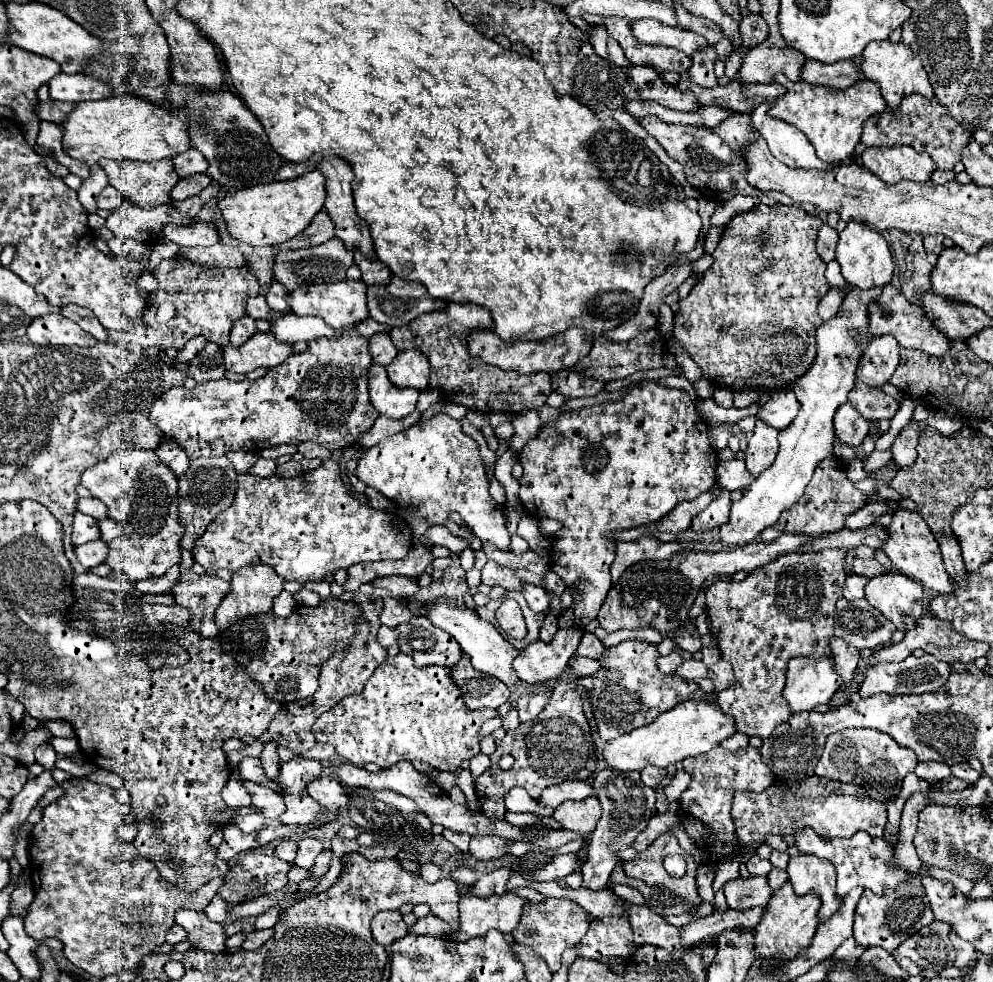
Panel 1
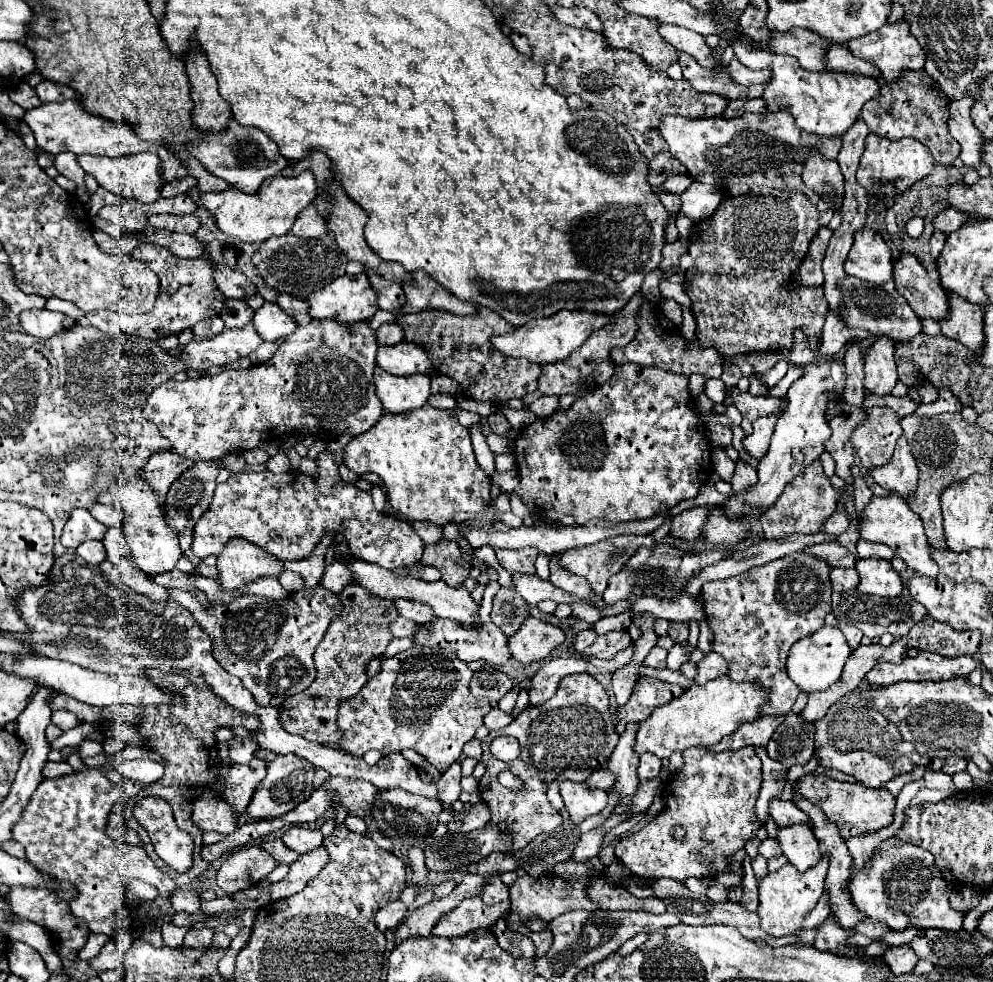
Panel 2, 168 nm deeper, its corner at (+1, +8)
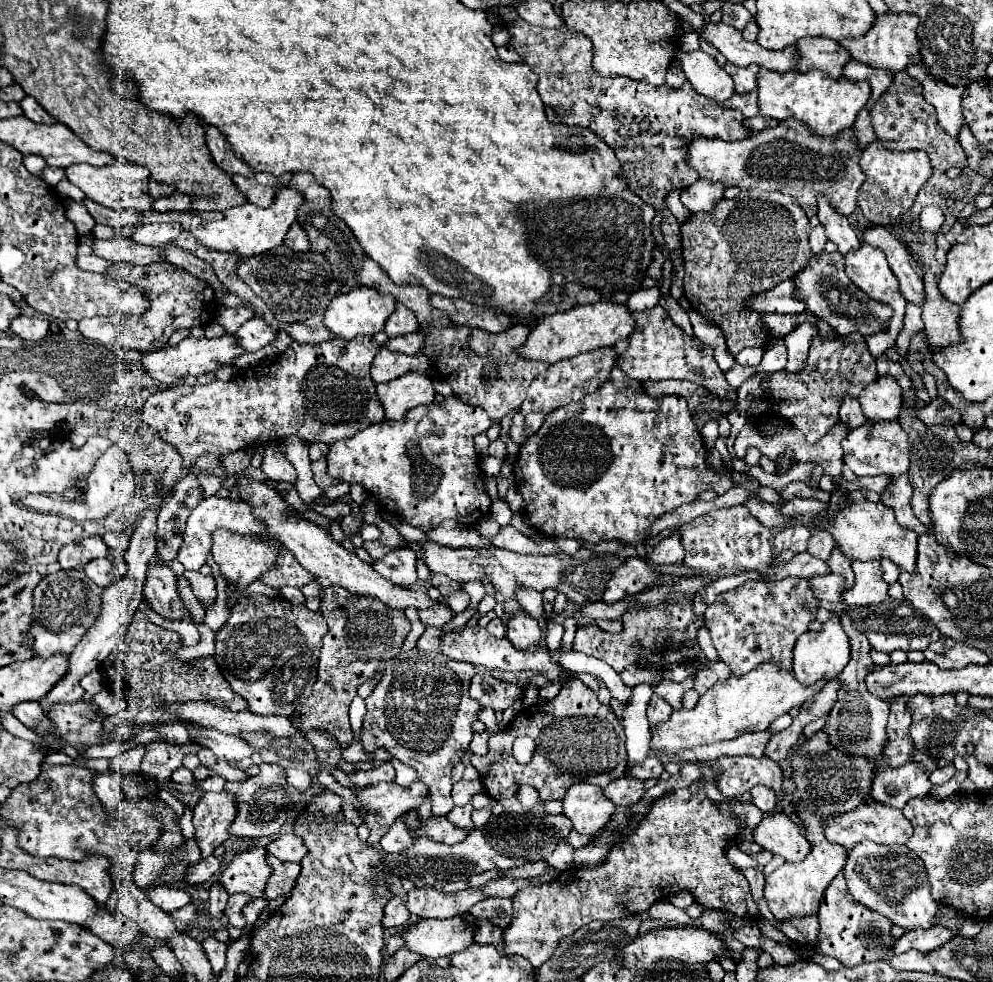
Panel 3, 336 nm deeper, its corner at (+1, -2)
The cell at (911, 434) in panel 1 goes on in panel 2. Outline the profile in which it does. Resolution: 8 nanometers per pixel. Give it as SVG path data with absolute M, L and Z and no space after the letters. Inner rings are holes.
M905 437L897 441L897 447L895 447L895 453L893 453L891 461L885 467L877 467L877 469L869 471L869 475L883 489L895 491L905 501L911 501L913 491L917 489L919 471L917 471L915 459L909 451L909 445L907 445Z

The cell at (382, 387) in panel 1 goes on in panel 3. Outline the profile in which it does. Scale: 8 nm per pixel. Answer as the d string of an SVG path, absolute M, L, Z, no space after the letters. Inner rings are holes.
M413 371L395 381L377 385L377 397L385 409L385 417L401 421L409 409L433 403L435 391L427 375Z

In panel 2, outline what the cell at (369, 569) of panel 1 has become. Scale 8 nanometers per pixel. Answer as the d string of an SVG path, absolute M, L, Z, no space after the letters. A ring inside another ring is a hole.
M333 561L331 565L325 567L323 577L321 577L321 585L323 585L327 591L341 593L347 583L351 583L351 575L349 575L349 569L345 567L345 563Z

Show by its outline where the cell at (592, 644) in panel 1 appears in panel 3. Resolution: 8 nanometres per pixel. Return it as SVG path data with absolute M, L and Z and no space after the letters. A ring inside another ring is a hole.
M677 599L651 609L635 607L623 615L622 622L621 633L607 633L597 625L579 627L573 641L573 651L601 659L607 665L611 665L617 673L621 673L625 667L633 663L643 663L653 669L663 669L669 663L677 661L705 659L703 651L697 645L697 631L705 625L705 621L703 617L697 617L693 613L691 599Z

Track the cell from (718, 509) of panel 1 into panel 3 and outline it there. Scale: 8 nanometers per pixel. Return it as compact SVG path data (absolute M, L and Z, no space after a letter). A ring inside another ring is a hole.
M673 533L673 535L661 539L653 547L651 555L647 555L647 561L657 563L657 565L669 565L669 563L679 563L683 555L685 555L685 549L681 545L681 535Z

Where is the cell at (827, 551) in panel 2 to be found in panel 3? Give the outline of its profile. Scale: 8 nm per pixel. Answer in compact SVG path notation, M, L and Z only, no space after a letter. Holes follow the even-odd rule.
M743 505L701 515L695 521L685 523L679 529L679 533L681 533L681 543L685 547L683 563L695 569L693 573L719 577L729 571L761 571L767 575L767 579L777 581L785 577L807 577L809 579L809 577L825 575L831 571L827 561L821 561L819 557L813 557L807 551L801 555L795 555L793 561L785 565L775 565L771 557L771 541L769 541L771 531L765 529L765 525L761 525Z

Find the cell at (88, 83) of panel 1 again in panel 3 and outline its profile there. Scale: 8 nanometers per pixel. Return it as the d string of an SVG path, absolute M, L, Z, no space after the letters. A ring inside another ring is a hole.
M25 97L19 105L21 105L21 109L23 109L25 117L29 117L29 119L31 119L31 121L35 121L35 123L51 125L51 123L55 123L55 121L57 121L53 115L45 113L45 109L41 109L41 105L37 105L35 97Z

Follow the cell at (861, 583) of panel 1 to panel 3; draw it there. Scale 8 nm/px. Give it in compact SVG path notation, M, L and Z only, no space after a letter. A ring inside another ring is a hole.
M835 573L811 577L811 589L817 595L817 599L829 601L829 603L839 603L839 601L843 601L845 581L841 581L841 577L837 577Z

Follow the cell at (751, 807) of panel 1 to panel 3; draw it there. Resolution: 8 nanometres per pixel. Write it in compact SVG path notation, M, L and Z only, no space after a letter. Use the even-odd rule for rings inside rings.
M859 805L853 811L841 813L841 815L833 815L829 819L823 821L825 823L825 837L831 843L839 843L845 849L853 849L857 843L869 839L875 841L879 845L895 845L895 843L907 843L907 839L911 837L911 823L905 819L905 815L901 813L901 809L893 809L889 805Z

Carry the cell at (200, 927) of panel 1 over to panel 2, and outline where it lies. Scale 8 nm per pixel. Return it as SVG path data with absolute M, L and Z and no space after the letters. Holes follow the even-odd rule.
M177 887L171 897L171 907L175 911L185 911L185 913L197 913L201 911L201 903L199 903L199 893L195 889L181 889Z

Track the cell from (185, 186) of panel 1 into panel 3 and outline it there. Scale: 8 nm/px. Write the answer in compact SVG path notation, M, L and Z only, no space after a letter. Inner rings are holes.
M173 193L169 197L161 197L153 203L155 211L187 211L191 205L191 197L185 197L185 193Z

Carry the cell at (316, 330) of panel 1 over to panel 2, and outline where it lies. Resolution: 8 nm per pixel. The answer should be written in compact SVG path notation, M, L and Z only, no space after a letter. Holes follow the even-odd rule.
M267 301L263 303L261 309L255 311L253 325L263 341L285 339L287 335L291 335L297 329L295 319L291 319L285 311L281 311L279 305L267 303Z

